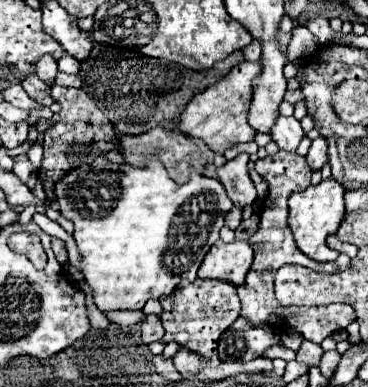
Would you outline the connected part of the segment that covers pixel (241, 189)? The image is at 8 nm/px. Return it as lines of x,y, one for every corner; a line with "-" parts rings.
239,153
235,159
217,167
217,179
223,183
225,191
229,193
229,199
239,207
251,205
257,199
253,181
249,179
247,173
247,163
249,163
249,155

